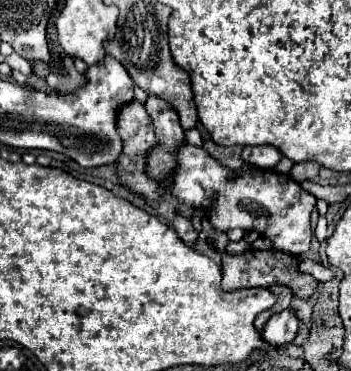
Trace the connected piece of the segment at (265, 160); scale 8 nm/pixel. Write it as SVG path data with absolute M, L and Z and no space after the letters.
M257 145L257 147L245 147L241 157L243 157L243 161L257 165L259 169L273 169L281 161L283 155L273 145Z

